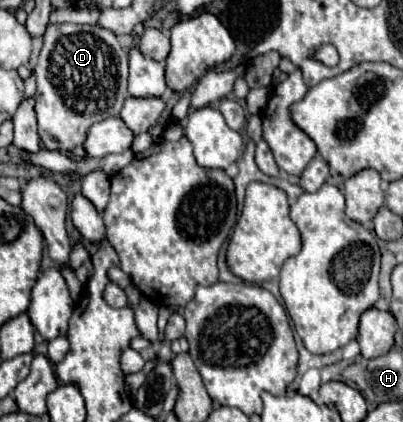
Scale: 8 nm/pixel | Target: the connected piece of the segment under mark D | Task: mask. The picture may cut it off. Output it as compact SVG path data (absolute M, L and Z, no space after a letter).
M49 24L43 36L43 48L37 60L37 92L35 112L39 122L39 136L47 150L73 150L83 146L87 128L109 116L117 116L127 98L127 52L121 48L111 30L89 24Z

